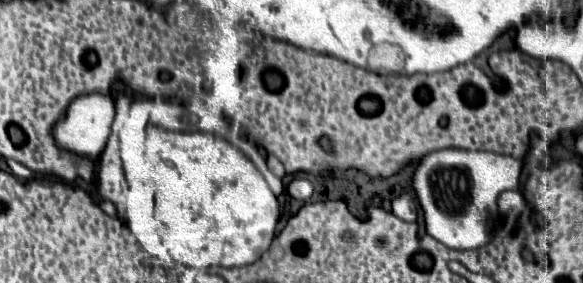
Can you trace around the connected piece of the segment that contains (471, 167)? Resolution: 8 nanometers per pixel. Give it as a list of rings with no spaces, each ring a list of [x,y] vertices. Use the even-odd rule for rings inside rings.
[[[444,148],[428,152],[420,158],[412,188],[424,212],[426,232],[454,250],[482,248],[490,240],[488,216],[498,212],[496,198],[502,190],[516,190],[522,162],[512,156],[492,152],[470,152],[460,148]]]

